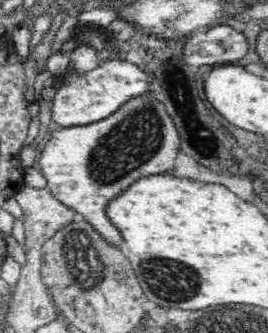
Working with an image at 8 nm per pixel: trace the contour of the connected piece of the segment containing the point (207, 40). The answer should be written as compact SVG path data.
M224 22L190 33L185 44L182 58L190 66L232 62L248 52L248 40L244 33Z

